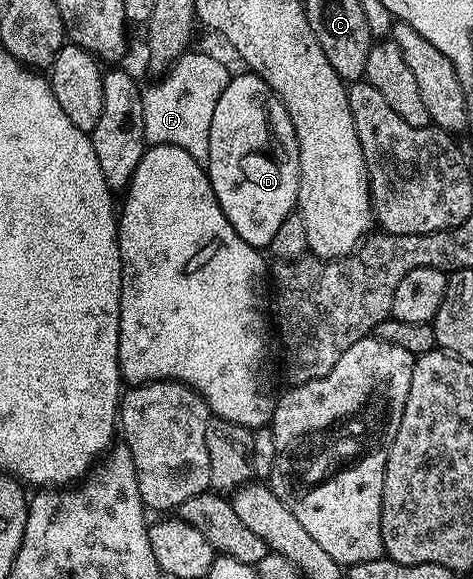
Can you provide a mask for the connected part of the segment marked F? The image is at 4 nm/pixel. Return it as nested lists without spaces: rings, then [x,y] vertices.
[[[187,51],[165,70],[164,75],[155,85],[145,86],[142,89],[142,106],[144,107],[144,135],[150,145],[175,145],[184,151],[188,151],[188,155],[192,155],[192,159],[205,162],[208,159],[208,139],[212,131],[212,111],[216,111],[216,103],[220,99],[220,95],[224,91],[224,87],[228,87],[231,70],[226,70],[226,65],[218,57],[213,57],[210,53],[193,53]]]

